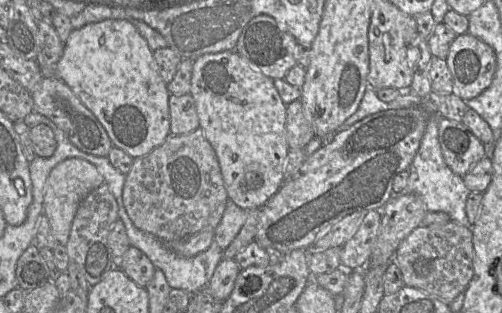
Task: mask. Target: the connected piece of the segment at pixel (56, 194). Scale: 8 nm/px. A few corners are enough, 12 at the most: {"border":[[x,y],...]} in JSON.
{"border":[[85,159],[51,170],[43,214],[66,246],[81,201],[103,183]]}

